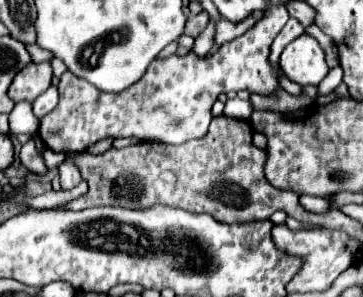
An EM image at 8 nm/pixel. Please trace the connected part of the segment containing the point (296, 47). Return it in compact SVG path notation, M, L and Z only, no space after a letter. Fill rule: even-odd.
M302 34L296 40L292 40L280 54L280 68L284 70L284 74L300 84L312 84L318 86L320 80L328 74L328 66L324 60L324 52L320 48L320 44L308 36Z

